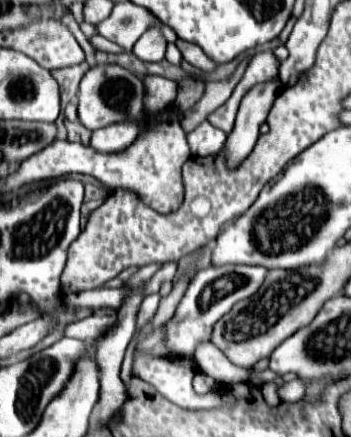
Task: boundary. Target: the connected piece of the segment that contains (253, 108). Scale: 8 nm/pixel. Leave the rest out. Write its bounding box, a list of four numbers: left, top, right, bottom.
[226,78,282,168]

